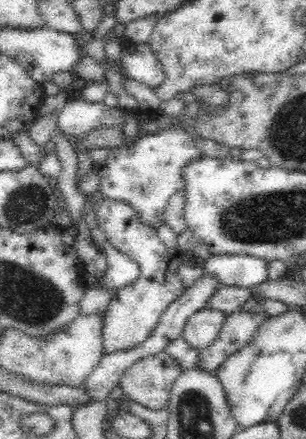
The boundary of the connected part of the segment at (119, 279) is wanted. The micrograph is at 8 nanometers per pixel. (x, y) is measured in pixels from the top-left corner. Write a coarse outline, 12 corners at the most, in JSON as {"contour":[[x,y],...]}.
{"contour":[[106,253],[107,271],[93,279],[103,291],[133,283],[139,266],[122,253]]}

